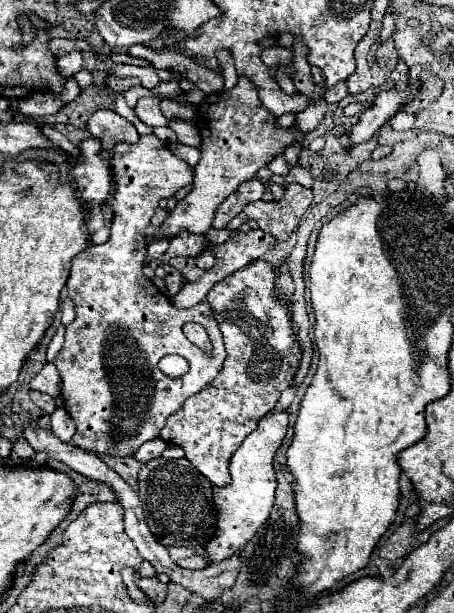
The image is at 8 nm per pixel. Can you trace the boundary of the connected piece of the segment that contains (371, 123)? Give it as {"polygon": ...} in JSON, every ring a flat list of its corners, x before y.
{"polygon":[[410,83,402,93,398,89,392,89,392,91,382,91,376,101,372,103,370,109,366,109,362,115,360,115,360,121,352,127,352,131,348,133,348,139,350,139,350,145,360,145,360,143,366,143,370,141,370,137,394,115,400,111,400,107,410,101,418,91,418,85,416,83]]}

